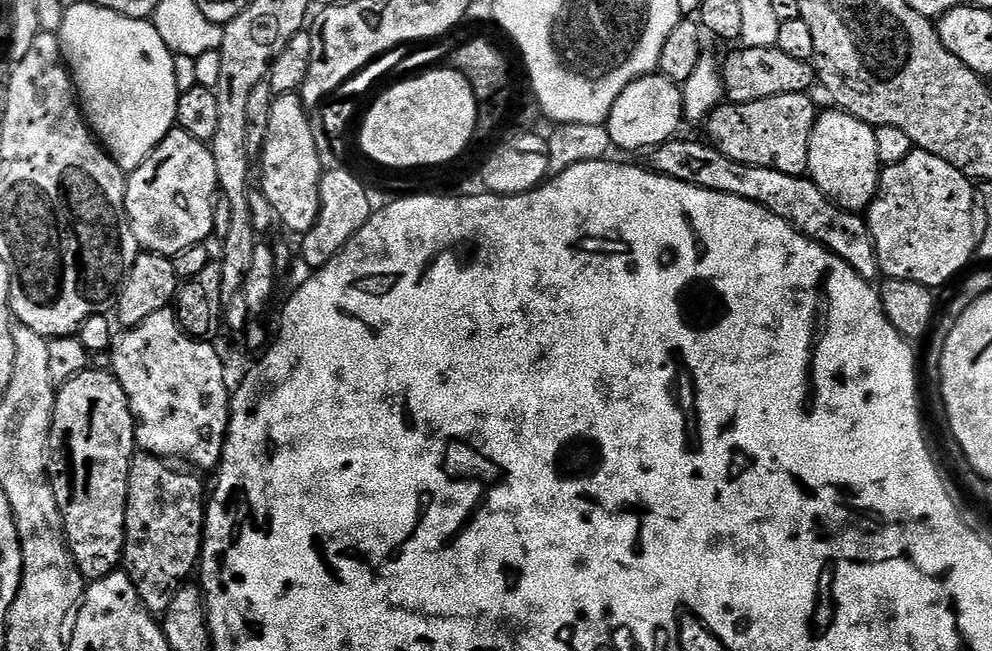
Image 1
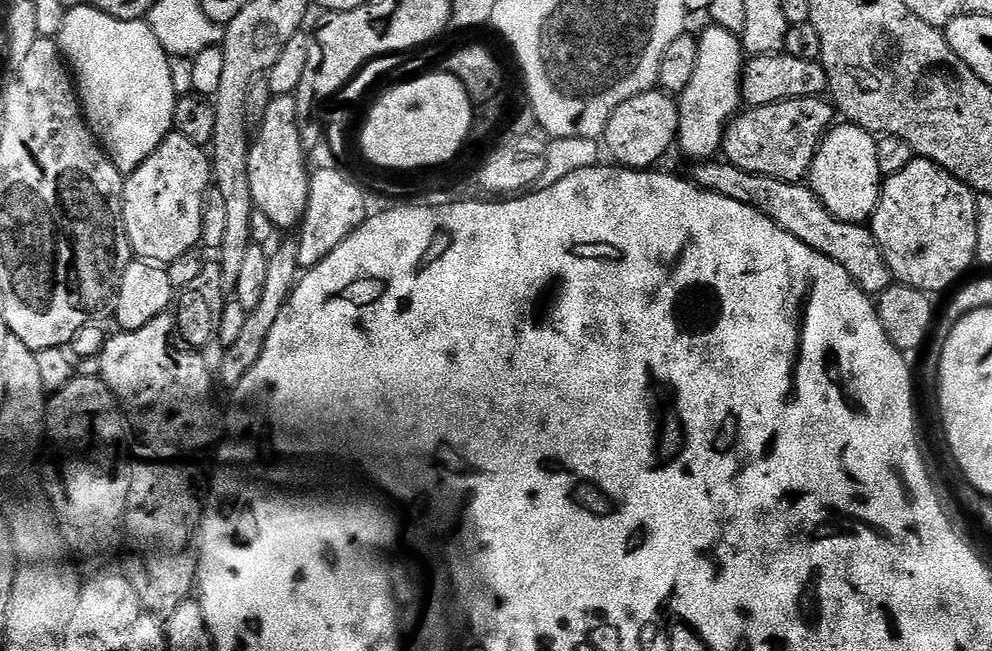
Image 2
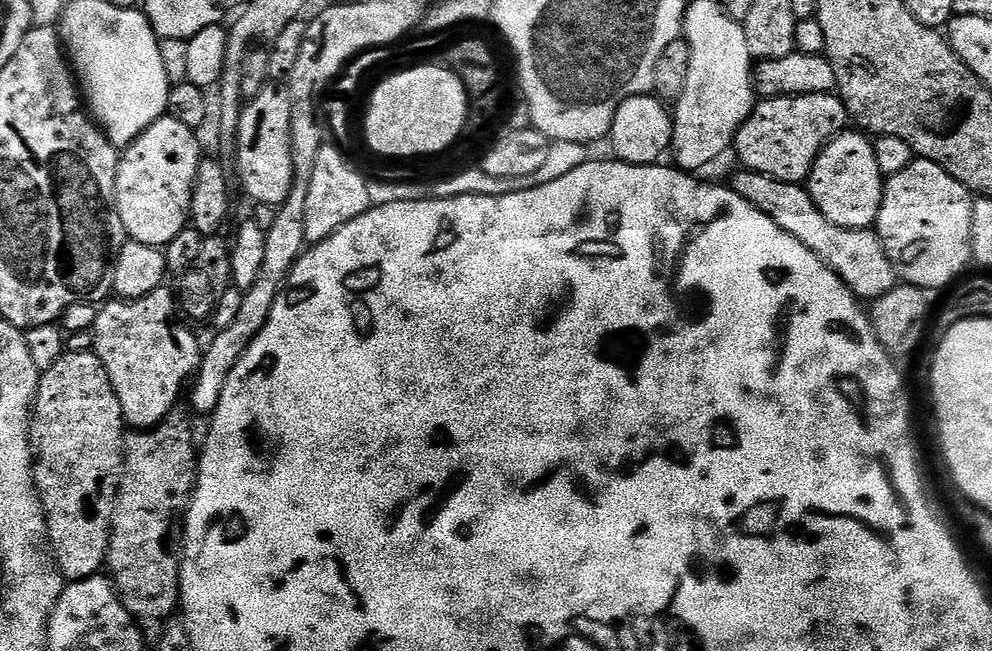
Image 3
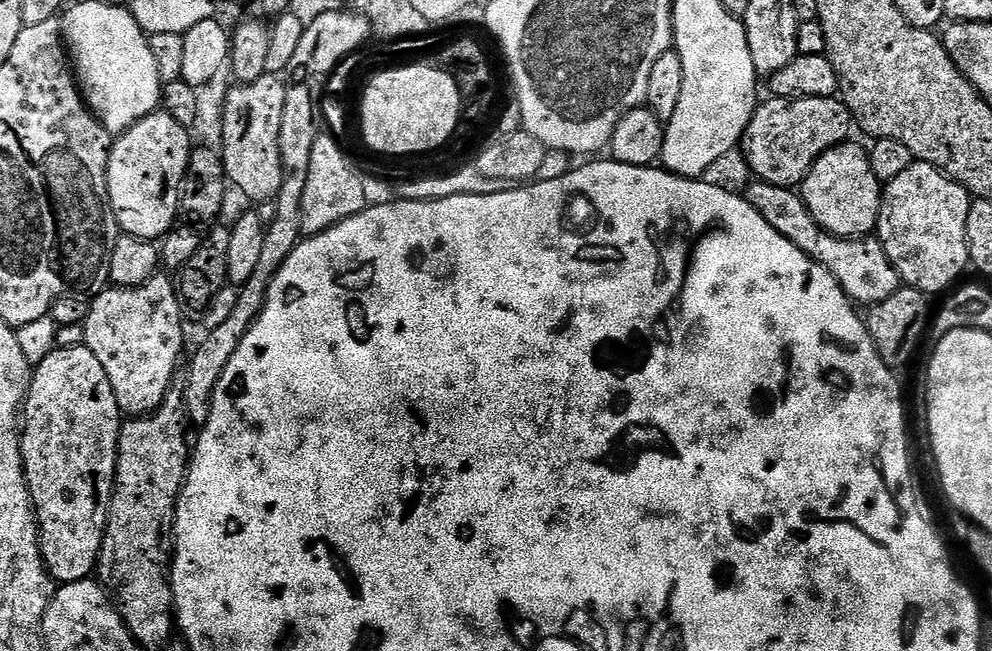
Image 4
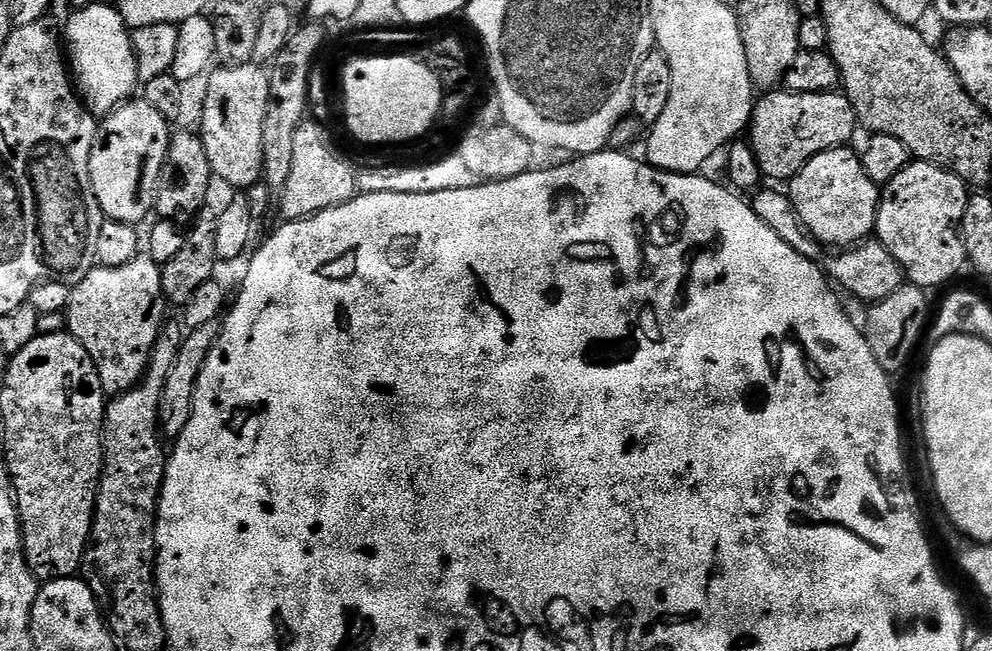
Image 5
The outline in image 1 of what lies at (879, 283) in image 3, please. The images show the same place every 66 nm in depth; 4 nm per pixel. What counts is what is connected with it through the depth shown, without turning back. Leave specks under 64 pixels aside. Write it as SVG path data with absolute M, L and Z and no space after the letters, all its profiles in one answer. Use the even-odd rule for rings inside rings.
M675 138L668 140L665 144L651 149L648 157L652 157L646 161L647 167L651 171L660 173L662 176L669 176L670 178L681 180L687 184L693 184L699 188L709 188L722 194L746 198L750 202L760 204L766 210L774 213L778 218L789 221L792 227L797 228L799 232L803 232L805 236L809 236L816 243L823 244L829 252L832 252L838 258L845 260L863 280L872 282L875 281L875 276L879 277L881 275L878 254L874 246L872 232L868 229L867 219L863 215L846 212L843 208L838 207L837 204L833 204L832 201L827 200L822 194L822 190L810 178L782 174L778 170L770 170L769 168L746 166L742 162L734 162L730 158L726 158L719 150L709 146L707 143L704 143L705 145L695 144L692 140L682 139Z

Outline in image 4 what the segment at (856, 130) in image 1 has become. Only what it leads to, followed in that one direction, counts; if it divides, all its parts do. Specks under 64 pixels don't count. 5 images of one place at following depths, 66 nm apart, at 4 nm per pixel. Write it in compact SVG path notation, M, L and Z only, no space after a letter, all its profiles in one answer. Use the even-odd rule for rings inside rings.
M852 143L835 144L817 158L804 179L802 195L804 205L824 231L833 236L859 238L875 233L876 220L880 216L882 181L870 166L869 149Z

